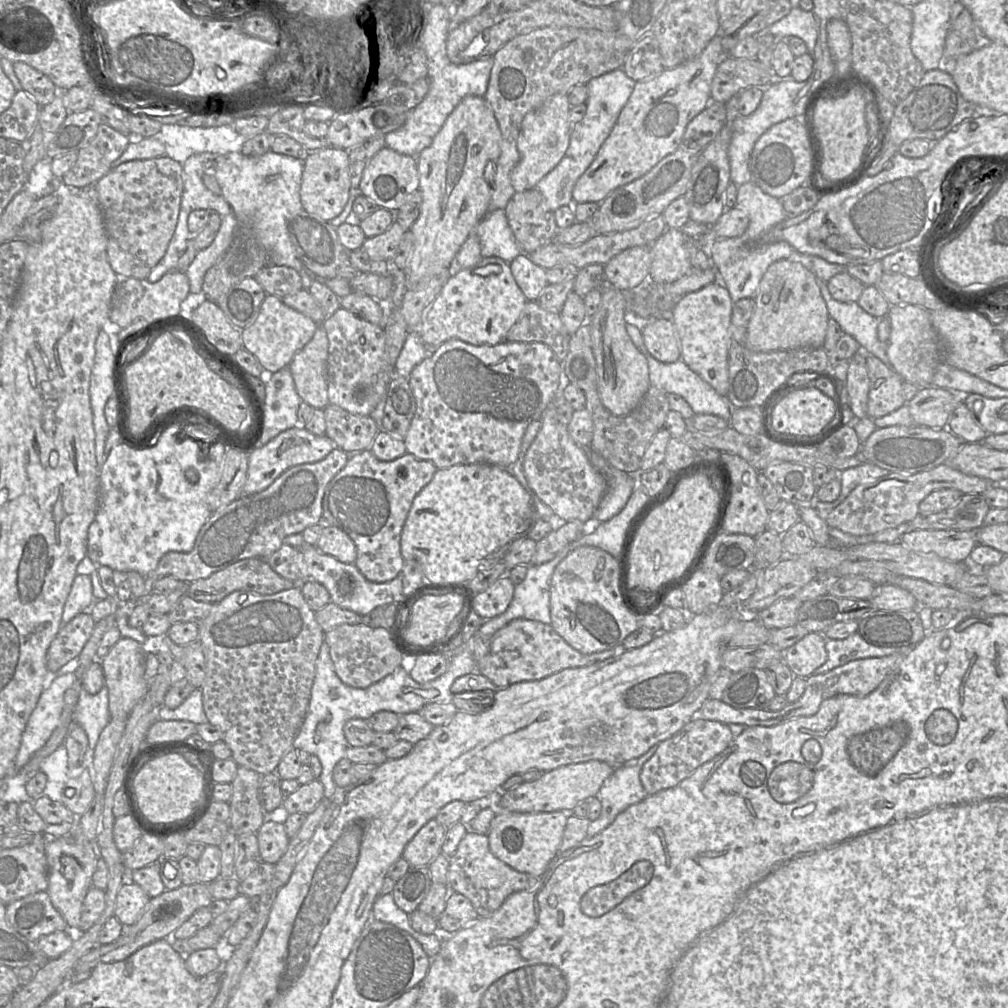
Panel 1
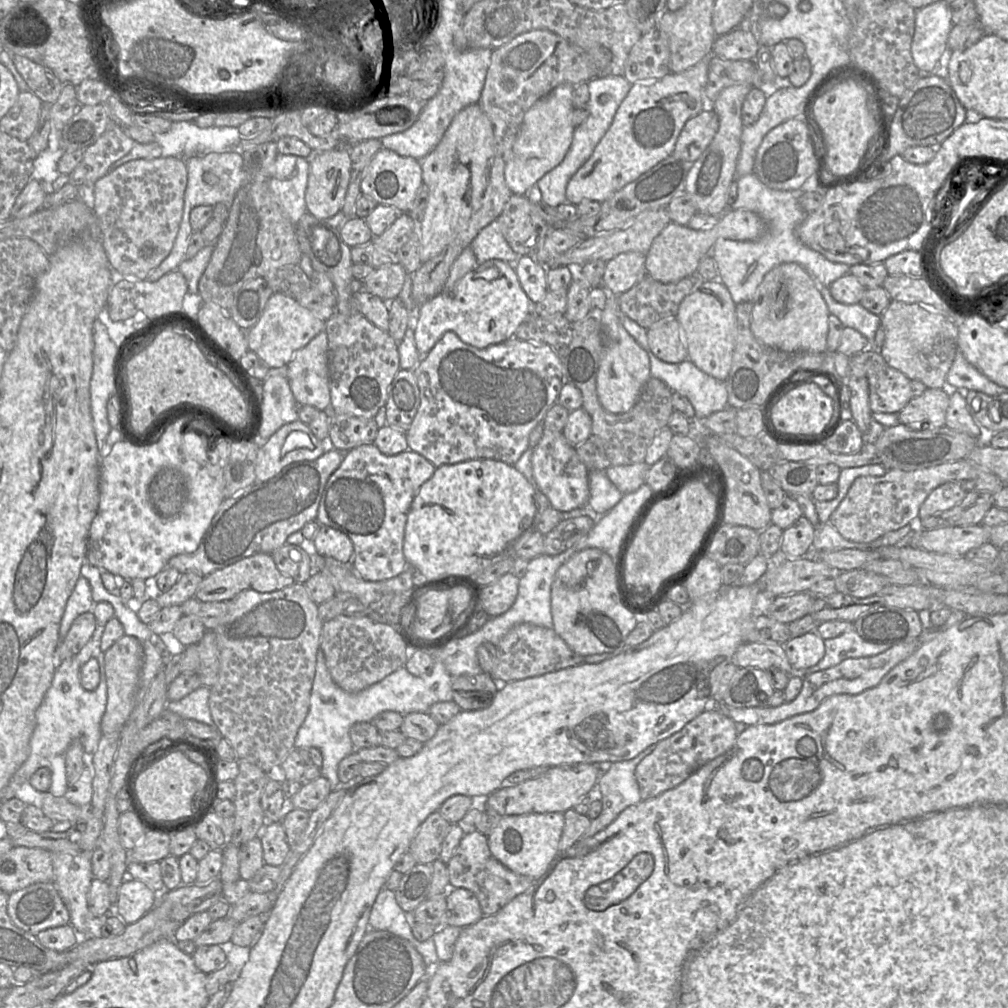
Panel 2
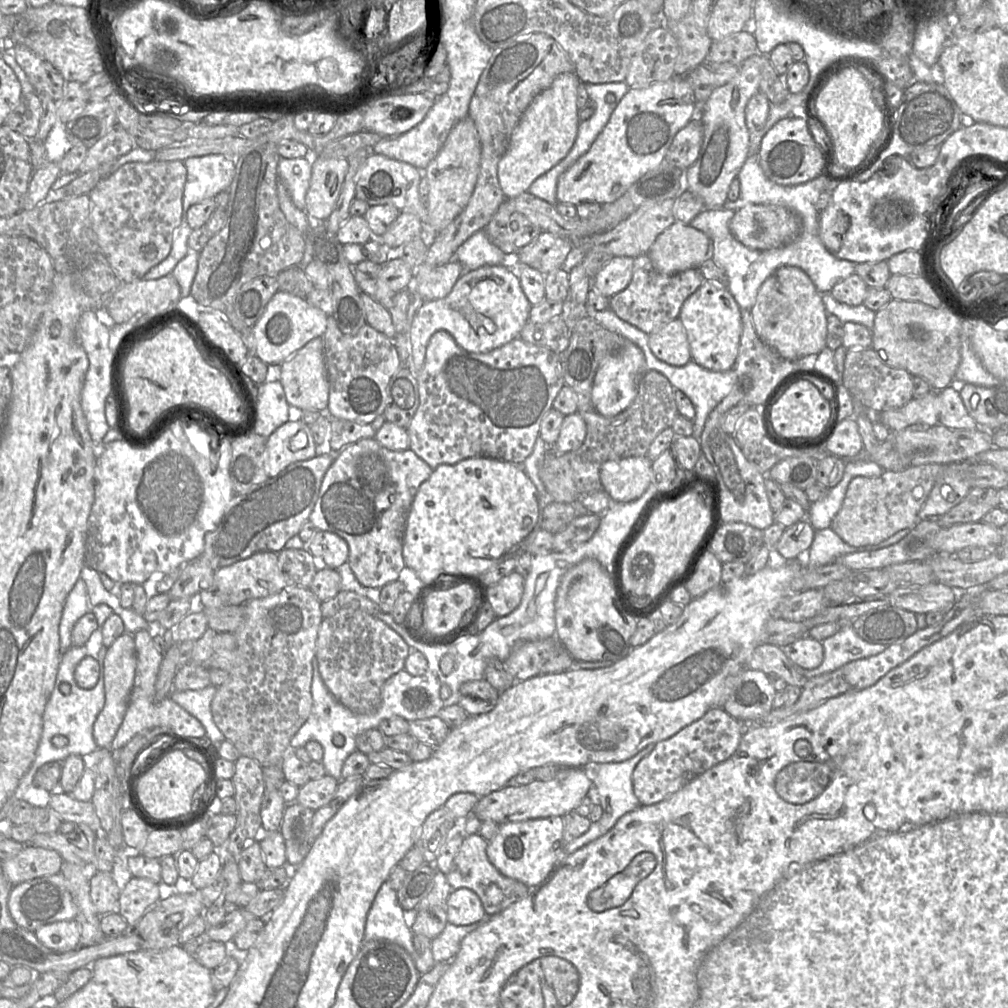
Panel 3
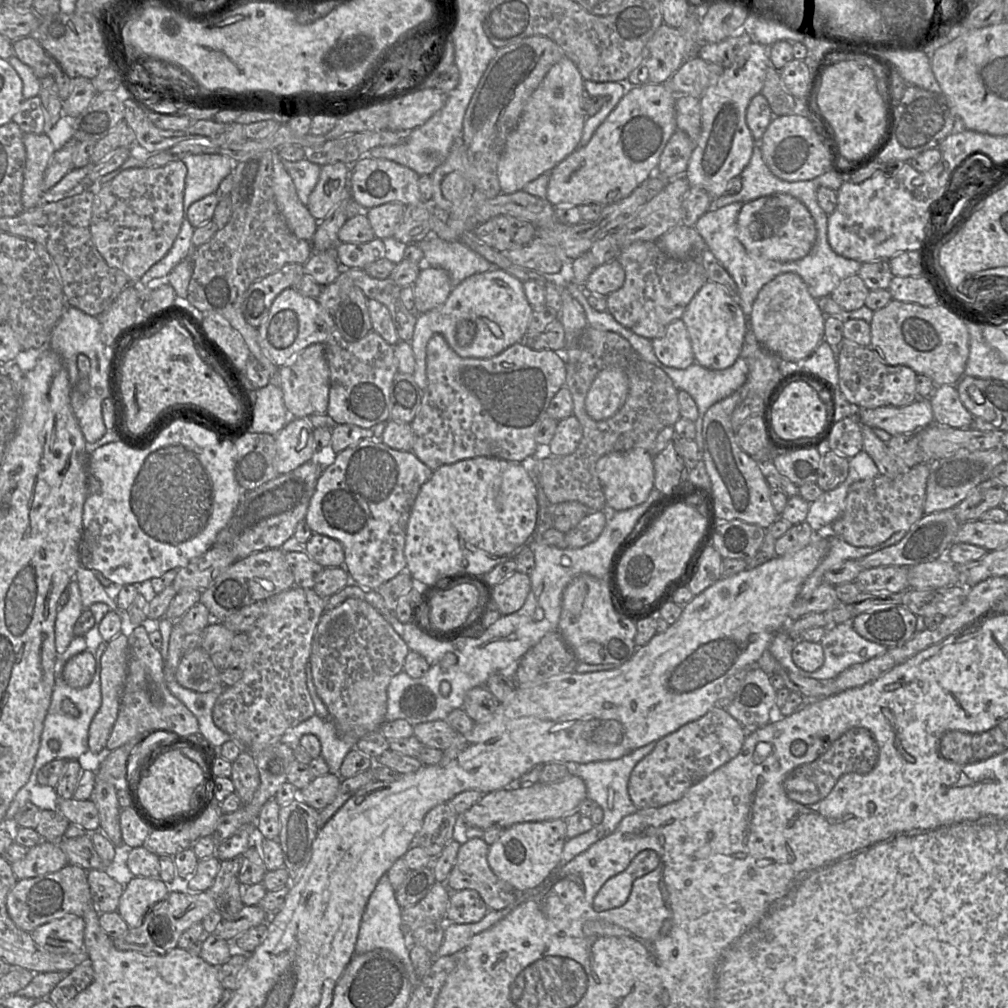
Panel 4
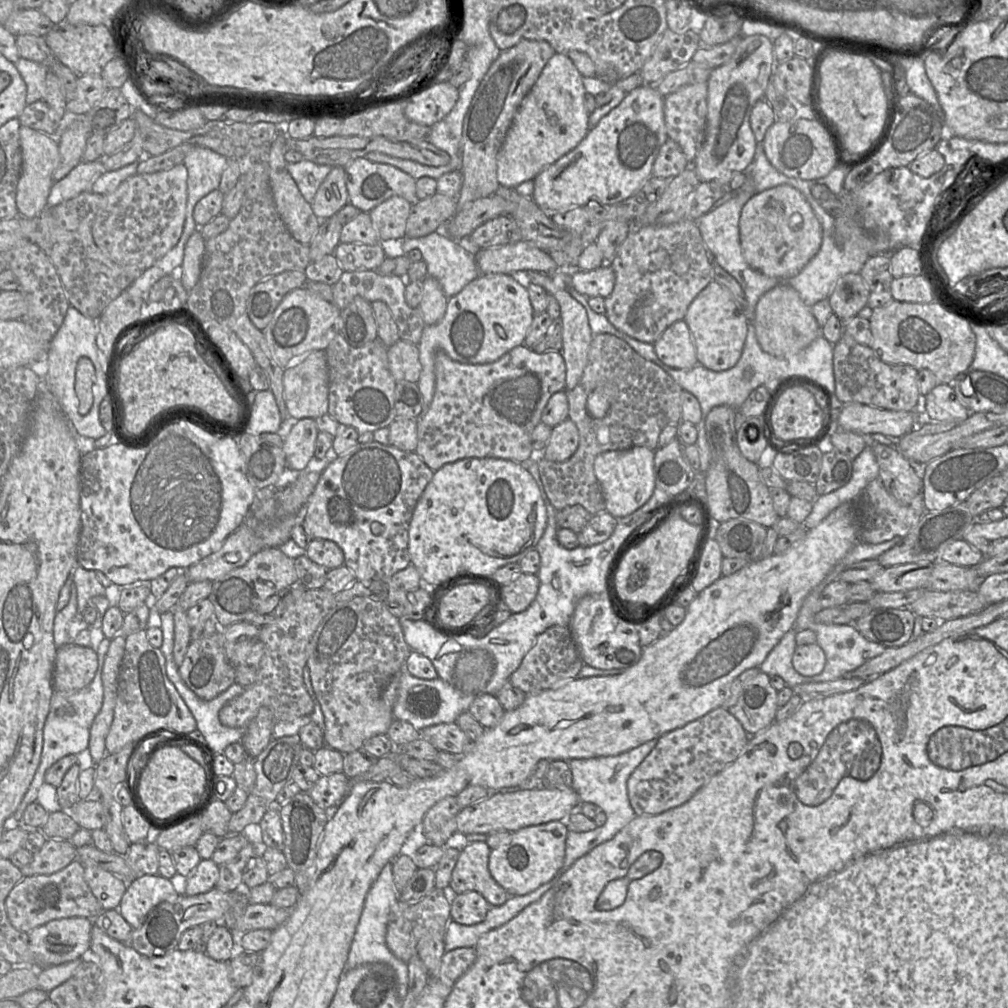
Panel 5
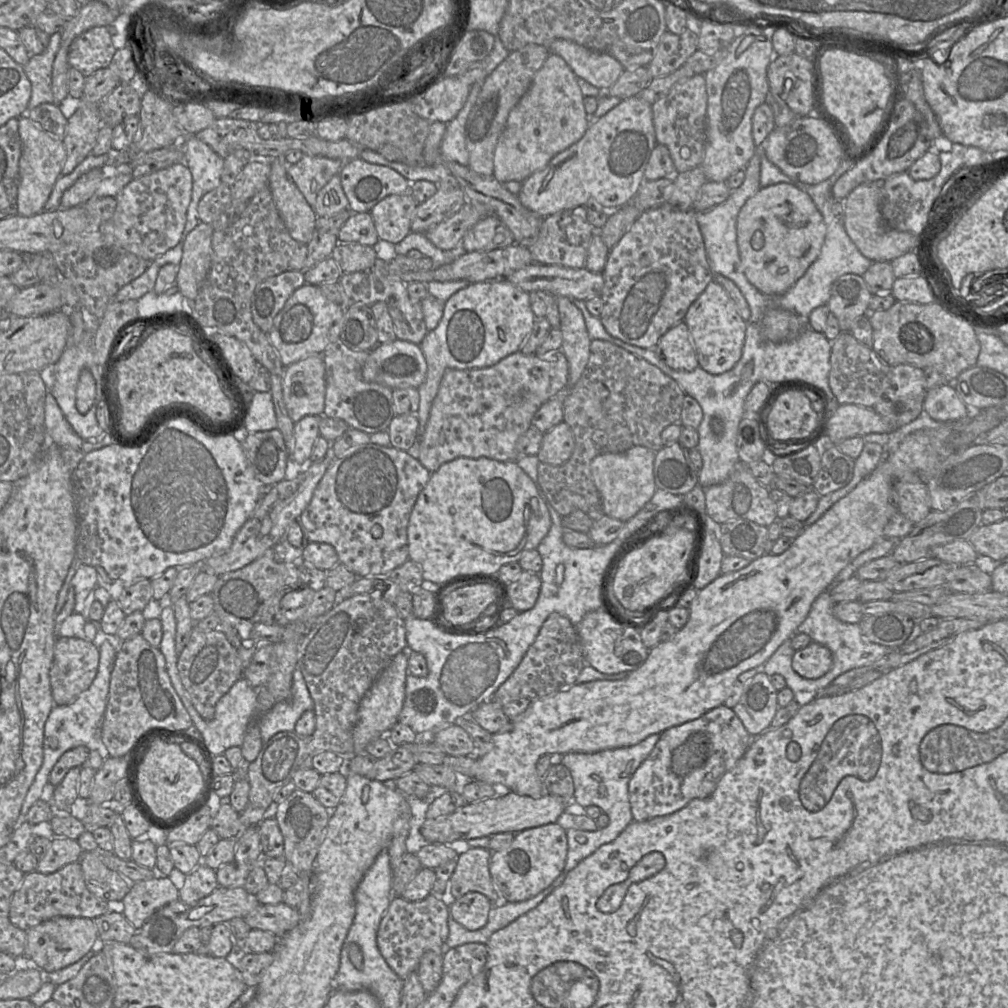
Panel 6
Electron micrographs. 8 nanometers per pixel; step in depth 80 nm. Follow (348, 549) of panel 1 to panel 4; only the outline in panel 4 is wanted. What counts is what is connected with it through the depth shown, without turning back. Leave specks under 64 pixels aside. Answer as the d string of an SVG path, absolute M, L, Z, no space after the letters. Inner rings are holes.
M313 533L305 544L307 554L323 568L343 567L345 552L342 544L329 536Z

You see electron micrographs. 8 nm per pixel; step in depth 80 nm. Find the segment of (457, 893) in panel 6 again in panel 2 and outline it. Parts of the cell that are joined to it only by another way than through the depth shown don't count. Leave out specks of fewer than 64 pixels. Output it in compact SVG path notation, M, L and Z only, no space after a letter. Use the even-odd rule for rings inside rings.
M478 830L464 834L447 867L450 889L465 888L473 892L480 903L483 916L496 914L515 897L528 891L535 881L501 864L489 849L488 837Z

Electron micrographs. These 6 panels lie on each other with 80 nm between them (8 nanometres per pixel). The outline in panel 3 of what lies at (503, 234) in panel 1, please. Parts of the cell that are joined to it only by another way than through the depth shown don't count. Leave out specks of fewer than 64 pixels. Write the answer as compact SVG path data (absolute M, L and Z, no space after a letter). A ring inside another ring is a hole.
M484 229L468 238L454 254L464 271L471 271L483 266L509 265L509 257L488 238Z

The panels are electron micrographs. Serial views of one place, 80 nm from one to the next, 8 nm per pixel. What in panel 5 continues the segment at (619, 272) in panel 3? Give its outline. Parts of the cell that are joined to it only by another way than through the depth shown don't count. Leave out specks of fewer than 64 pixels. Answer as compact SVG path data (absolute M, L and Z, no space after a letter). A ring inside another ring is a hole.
M609 264L591 270L569 270L570 285L586 297L608 297L613 291L615 274Z

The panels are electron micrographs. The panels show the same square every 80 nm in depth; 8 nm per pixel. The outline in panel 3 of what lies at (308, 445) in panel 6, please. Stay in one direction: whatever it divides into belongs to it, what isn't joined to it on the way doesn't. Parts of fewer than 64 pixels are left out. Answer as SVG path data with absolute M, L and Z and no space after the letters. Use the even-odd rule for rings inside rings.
M294 412L290 421L277 428L266 441L265 471L268 478L277 476L288 465L317 455L310 426Z

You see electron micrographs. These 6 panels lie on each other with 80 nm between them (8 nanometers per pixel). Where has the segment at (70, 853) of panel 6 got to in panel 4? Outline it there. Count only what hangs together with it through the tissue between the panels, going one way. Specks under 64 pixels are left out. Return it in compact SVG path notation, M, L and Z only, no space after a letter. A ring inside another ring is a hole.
M42 840L22 859L10 864L16 878L22 880L57 872L68 864L68 858L56 841Z

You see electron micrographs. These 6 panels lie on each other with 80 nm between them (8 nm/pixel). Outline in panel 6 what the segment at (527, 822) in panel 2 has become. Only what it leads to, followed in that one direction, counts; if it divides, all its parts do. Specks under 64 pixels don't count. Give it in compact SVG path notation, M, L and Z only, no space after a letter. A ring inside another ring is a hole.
M557 822L516 833L507 848L491 854L489 869L500 902L525 901L549 887L562 872L567 851L566 830Z

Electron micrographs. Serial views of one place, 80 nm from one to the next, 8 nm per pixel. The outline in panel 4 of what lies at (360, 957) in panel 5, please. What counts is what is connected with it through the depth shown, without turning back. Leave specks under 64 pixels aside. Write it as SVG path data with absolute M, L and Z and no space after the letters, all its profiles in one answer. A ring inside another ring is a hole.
M384 874L373 893L371 894L362 921L355 946L355 955L361 955L375 949L386 949L395 954L404 964L409 979L414 986L417 983L417 976L410 958L411 948L405 942L405 936L401 929L402 907L396 899L396 890L393 888L388 874Z

